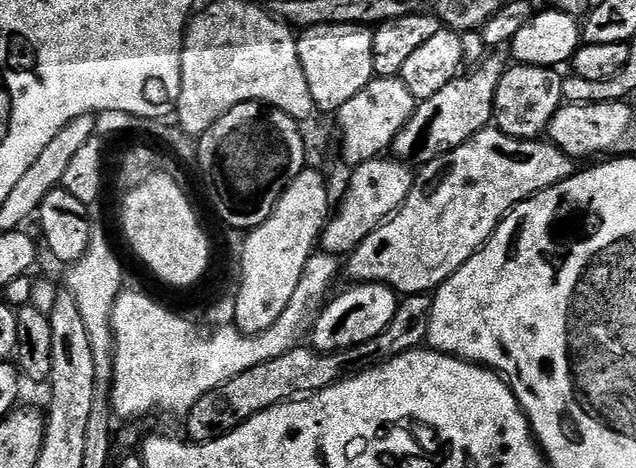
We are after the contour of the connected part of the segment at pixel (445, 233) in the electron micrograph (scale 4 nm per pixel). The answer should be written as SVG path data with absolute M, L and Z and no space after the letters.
M489 126L471 136L462 146L419 169L406 202L347 257L346 276L348 272L352 279L349 281L356 284L386 284L397 294L431 293L447 282L473 254L479 252L500 221L517 204L562 183L573 171L572 157L550 142L540 138L519 140L502 134L495 126Z

